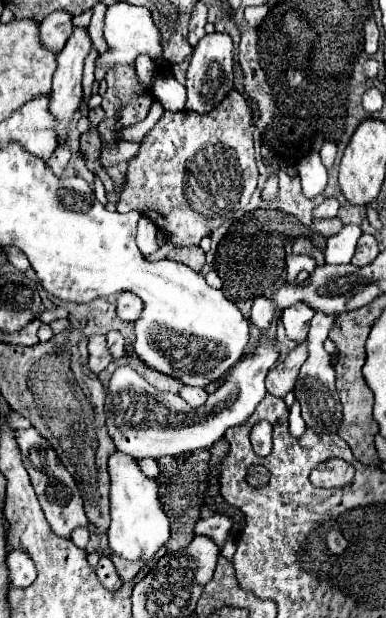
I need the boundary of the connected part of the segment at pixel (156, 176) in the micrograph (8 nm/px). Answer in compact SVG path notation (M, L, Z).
M231 91L229 97L225 97L225 101L209 115L199 115L187 109L177 113L165 111L141 141L139 153L129 161L127 185L117 203L117 211L141 211L171 237L171 243L175 247L199 245L199 241L211 235L229 215L243 209L257 187L253 131L253 107L249 99L239 91Z

